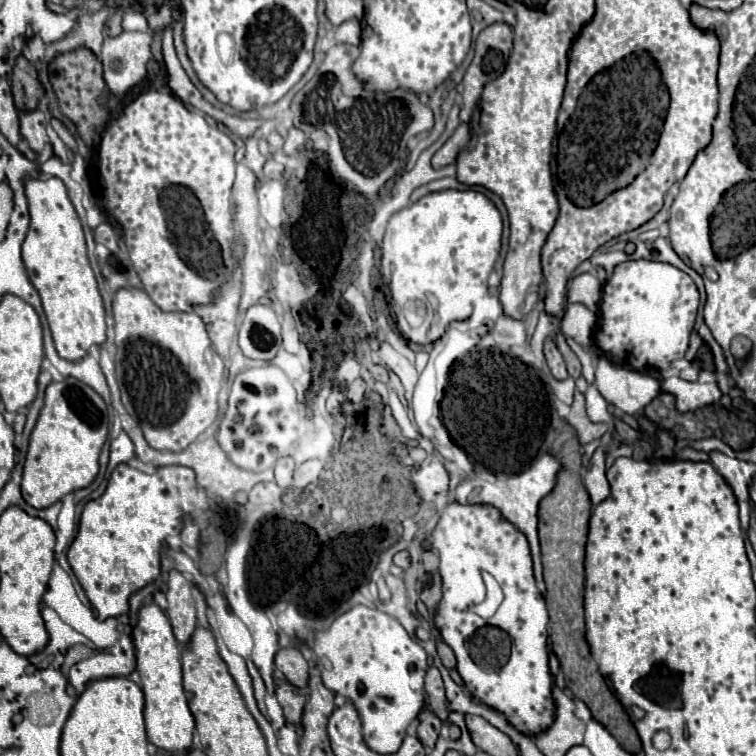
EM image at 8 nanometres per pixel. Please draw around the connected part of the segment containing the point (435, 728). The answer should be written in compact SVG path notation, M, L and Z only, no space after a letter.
M423 707L423 711L419 713L419 725L417 725L417 737L423 741L423 745L433 747L437 737L439 737L439 729L441 729L441 721L439 717L427 707Z

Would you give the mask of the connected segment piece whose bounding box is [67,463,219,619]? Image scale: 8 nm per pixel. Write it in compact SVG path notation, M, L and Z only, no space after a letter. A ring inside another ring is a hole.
M125 463L115 467L105 493L83 507L77 537L67 551L67 561L97 617L127 613L129 595L159 575L159 551L165 537L179 535L187 513L211 509L219 507L197 487L195 473L187 467L159 467L153 475Z

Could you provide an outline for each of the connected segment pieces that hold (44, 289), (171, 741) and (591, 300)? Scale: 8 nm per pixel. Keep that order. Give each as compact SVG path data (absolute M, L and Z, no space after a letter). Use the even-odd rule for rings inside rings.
M27 177L25 197L31 225L21 247L23 263L33 287L39 291L57 353L63 359L77 361L87 355L91 345L105 341L107 329L103 301L87 259L83 227L59 177Z
M147 603L139 609L137 625L131 633L137 665L141 675L141 687L145 693L145 727L147 739L161 751L187 753L191 749L191 737L195 731L195 719L187 705L187 695L181 683L181 647L173 635L171 623L165 611L157 603Z
M581 273L571 279L567 287L567 303L583 303L591 311L597 311L601 297L601 283L593 273Z

